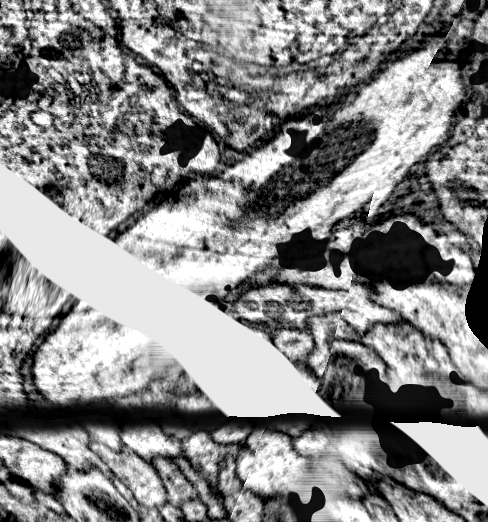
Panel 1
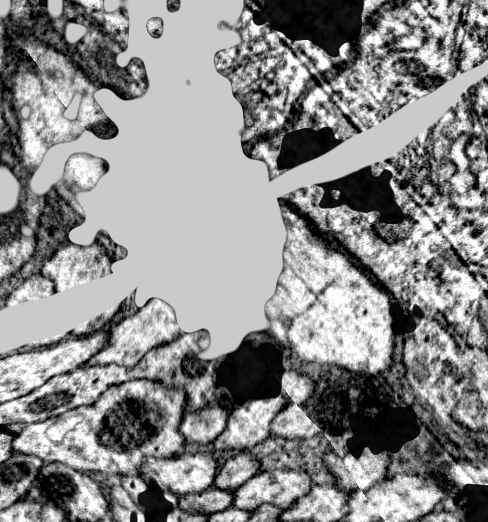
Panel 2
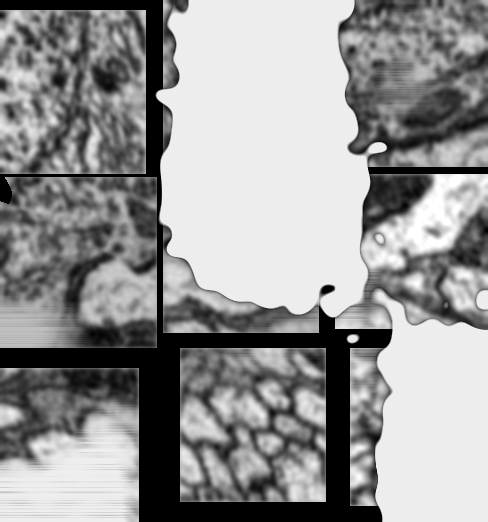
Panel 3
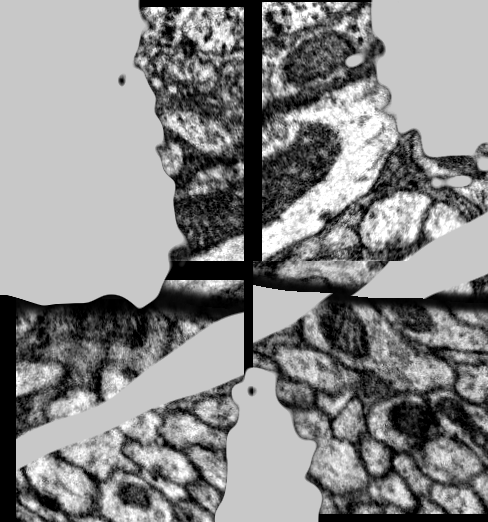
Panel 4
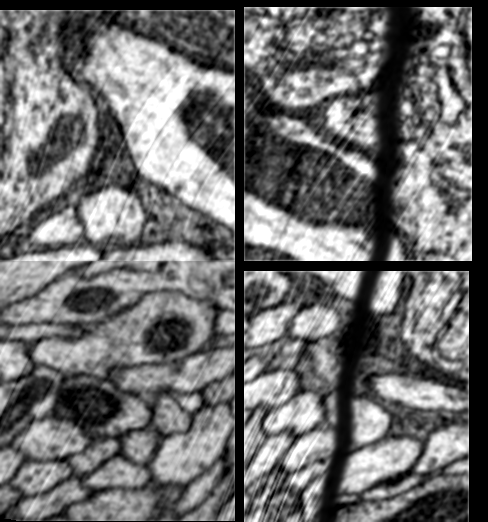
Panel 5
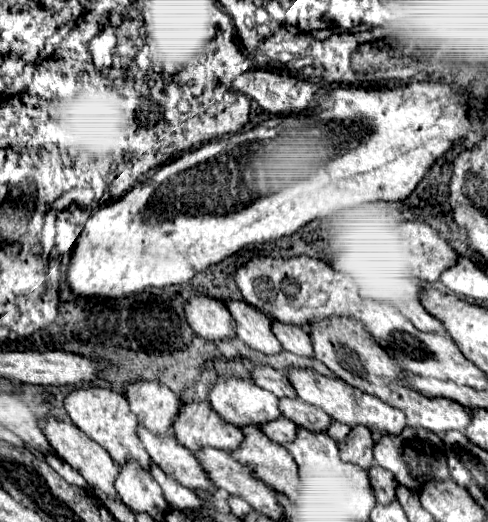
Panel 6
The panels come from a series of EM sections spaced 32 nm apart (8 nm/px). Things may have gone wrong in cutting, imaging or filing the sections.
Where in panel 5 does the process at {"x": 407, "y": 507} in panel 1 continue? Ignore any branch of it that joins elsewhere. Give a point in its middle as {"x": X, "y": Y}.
{"x": 50, "y": 439}

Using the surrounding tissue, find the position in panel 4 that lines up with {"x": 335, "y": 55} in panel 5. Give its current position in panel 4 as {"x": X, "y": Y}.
{"x": 176, "y": 90}

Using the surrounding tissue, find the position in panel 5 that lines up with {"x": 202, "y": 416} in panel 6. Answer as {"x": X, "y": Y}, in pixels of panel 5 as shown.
{"x": 295, "y": 407}

